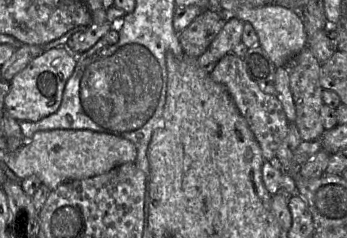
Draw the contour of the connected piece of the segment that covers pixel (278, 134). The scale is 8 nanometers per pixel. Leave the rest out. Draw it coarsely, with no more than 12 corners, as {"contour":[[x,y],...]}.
{"contour":[[222,57],[209,76],[229,92],[274,162],[289,130],[278,98],[264,93],[243,59]]}

